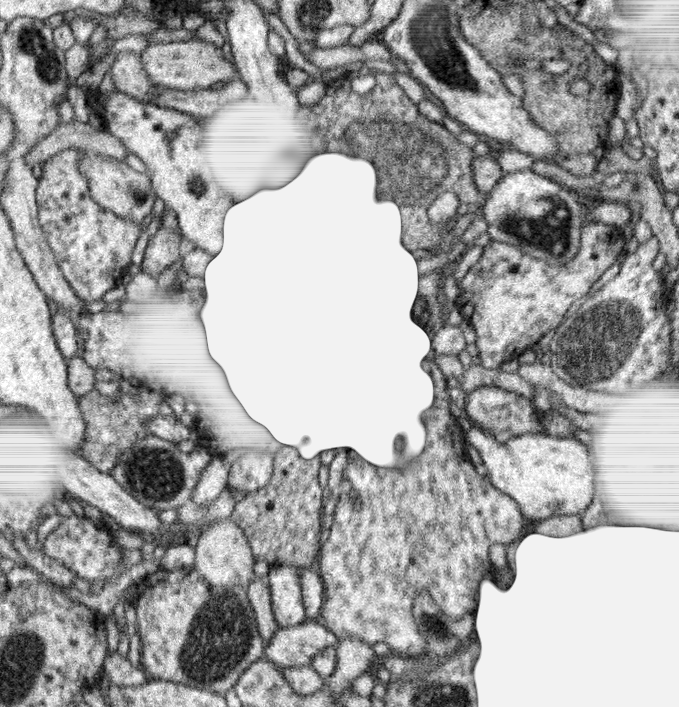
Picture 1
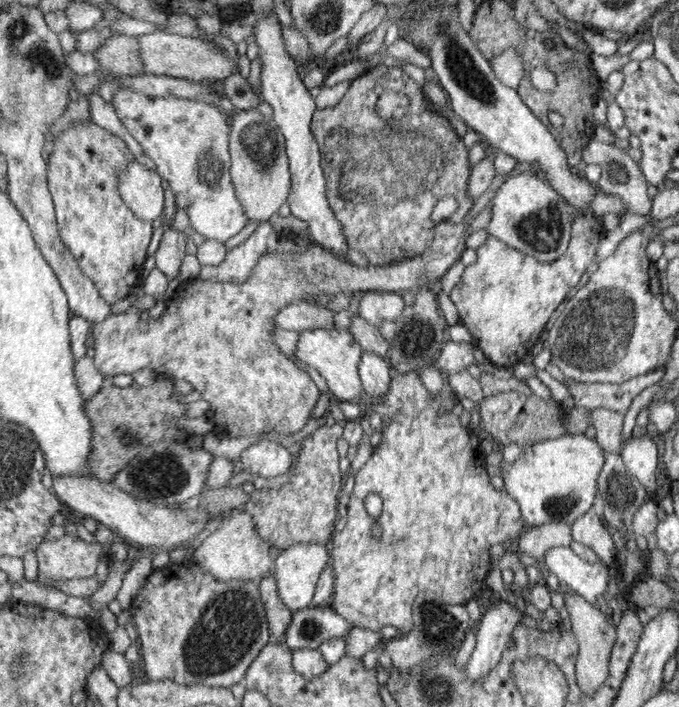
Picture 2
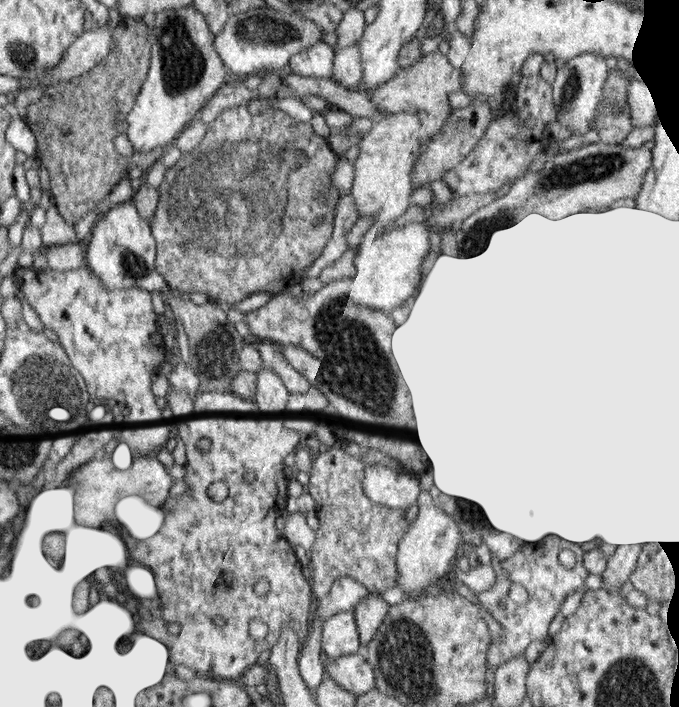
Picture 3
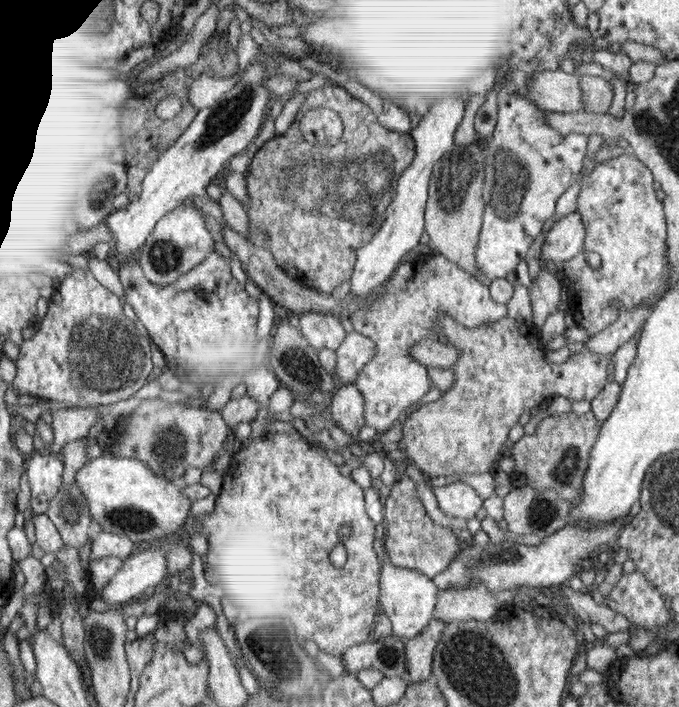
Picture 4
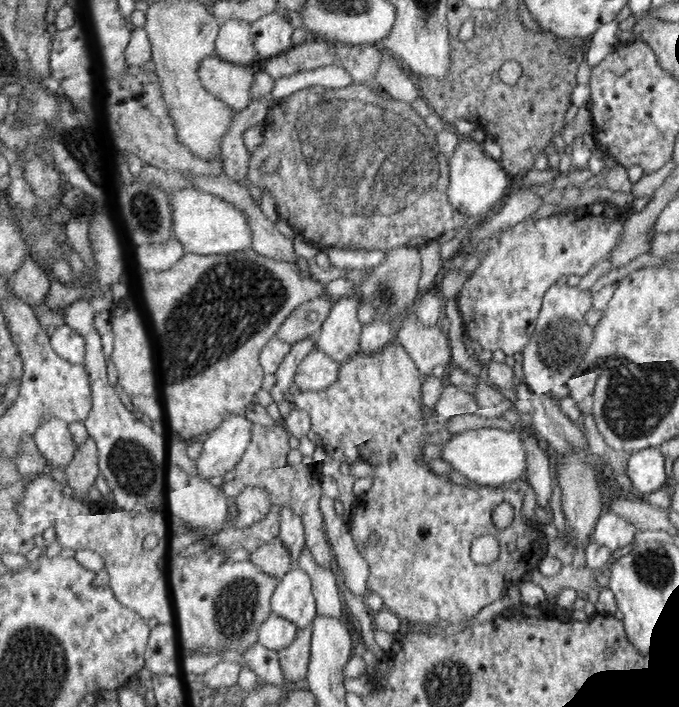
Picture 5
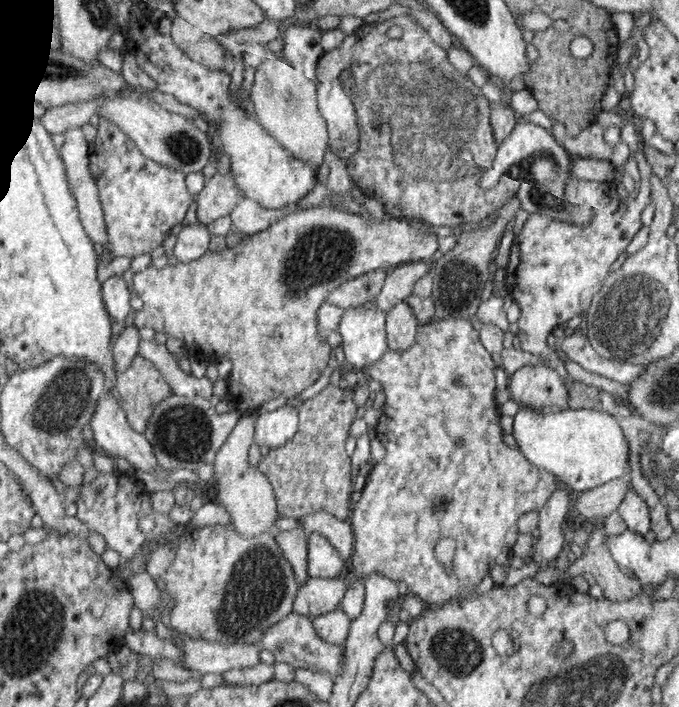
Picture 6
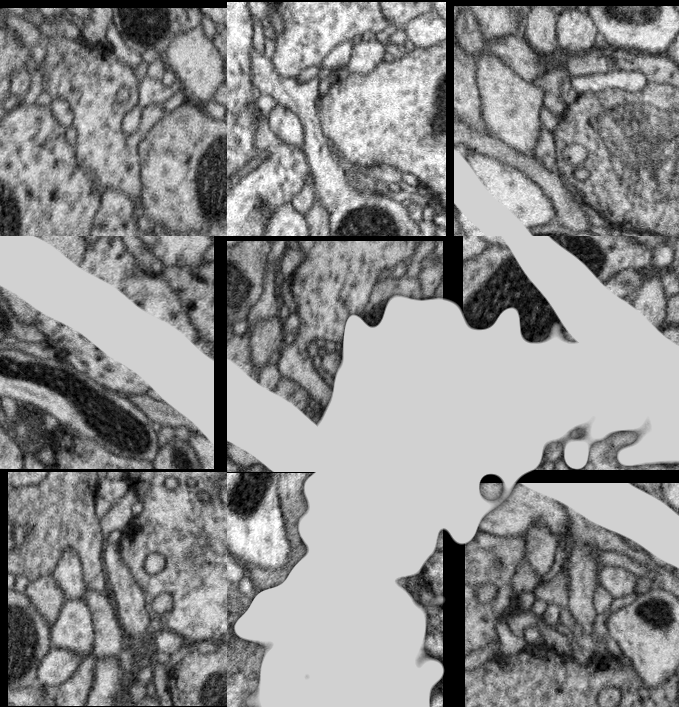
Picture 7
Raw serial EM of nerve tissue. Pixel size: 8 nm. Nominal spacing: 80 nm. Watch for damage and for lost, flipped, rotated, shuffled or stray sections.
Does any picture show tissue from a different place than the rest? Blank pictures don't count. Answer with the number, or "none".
none

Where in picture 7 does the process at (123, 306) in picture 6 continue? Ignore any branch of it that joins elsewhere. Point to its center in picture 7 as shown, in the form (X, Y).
(287, 124)

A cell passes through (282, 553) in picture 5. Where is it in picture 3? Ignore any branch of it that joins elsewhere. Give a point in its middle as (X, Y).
(369, 611)

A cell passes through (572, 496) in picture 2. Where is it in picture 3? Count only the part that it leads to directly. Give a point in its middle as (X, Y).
(100, 492)

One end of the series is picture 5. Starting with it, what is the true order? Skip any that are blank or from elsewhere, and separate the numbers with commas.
5, 7, 3, 6, 1, 2, 4

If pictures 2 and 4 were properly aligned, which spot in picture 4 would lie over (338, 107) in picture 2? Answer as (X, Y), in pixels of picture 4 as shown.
(384, 128)

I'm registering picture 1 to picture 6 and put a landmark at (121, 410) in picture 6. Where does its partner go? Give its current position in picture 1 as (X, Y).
(74, 447)

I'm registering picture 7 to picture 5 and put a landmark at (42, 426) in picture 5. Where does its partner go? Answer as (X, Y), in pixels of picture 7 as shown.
(263, 209)

